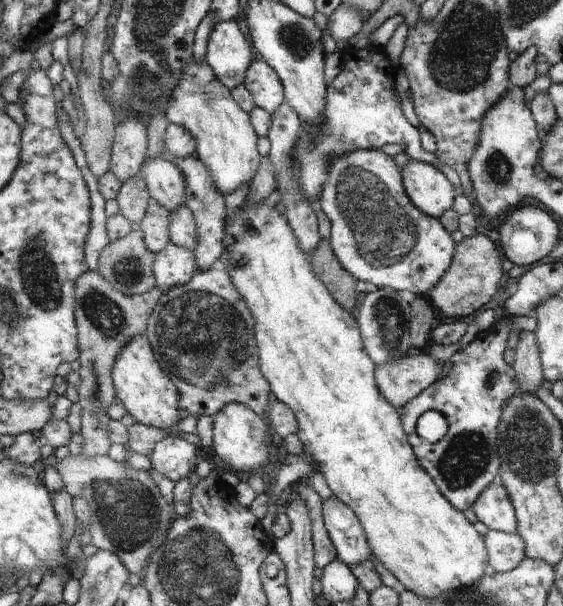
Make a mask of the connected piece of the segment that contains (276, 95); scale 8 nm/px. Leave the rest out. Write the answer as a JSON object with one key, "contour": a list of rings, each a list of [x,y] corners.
{"contour":[[[254,60],[244,86],[251,92],[257,107],[273,116],[286,103],[286,91],[277,72],[264,60]]]}

